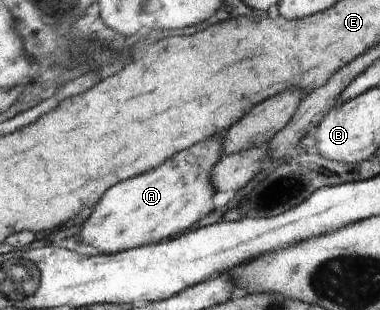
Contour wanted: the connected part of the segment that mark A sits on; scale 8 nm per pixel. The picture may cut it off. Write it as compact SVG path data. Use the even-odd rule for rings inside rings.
M213 137L209 141L197 143L191 149L181 151L179 155L173 155L163 165L154 167L151 171L126 179L112 185L92 207L91 215L81 223L80 231L81 247L90 252L101 254L116 254L139 246L156 244L160 241L169 240L189 228L194 228L197 220L213 209L212 195L214 191L210 186L209 172L220 157L220 137Z

